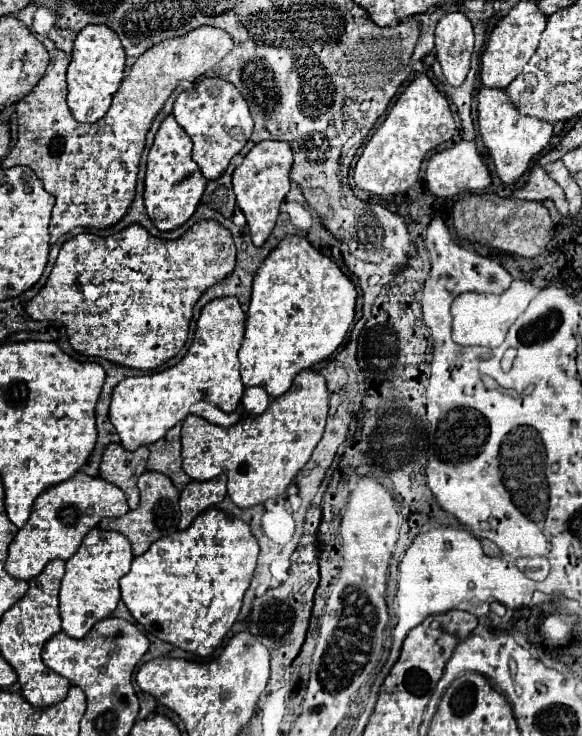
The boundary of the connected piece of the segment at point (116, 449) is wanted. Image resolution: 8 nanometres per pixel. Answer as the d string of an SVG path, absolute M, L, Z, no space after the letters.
M108 444L100 464L100 478L122 488L126 492L126 500L132 510L140 504L136 480L146 472L146 460L148 460L146 446L128 452L120 444Z

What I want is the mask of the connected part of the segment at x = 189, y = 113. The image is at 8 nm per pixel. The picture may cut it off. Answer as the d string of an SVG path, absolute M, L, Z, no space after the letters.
M204 78L194 88L184 90L174 102L174 118L186 130L186 134L194 142L192 158L202 170L206 180L216 180L230 164L232 156L236 156L252 134L252 116L246 100L234 88L234 84L220 78Z

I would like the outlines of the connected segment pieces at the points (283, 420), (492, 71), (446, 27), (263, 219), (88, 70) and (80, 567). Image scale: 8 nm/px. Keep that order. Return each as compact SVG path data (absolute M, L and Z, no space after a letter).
M302 370L290 390L276 398L264 414L246 416L232 428L214 426L200 416L188 416L182 424L182 468L192 480L200 482L226 472L232 502L238 508L252 508L286 492L320 442L326 416L328 390L324 378L314 370Z
M518 2L492 30L488 38L488 46L482 54L482 66L480 66L480 78L484 86L492 88L506 88L512 78L516 78L524 64L530 60L534 50L538 48L540 34L546 28L546 16L538 10L534 2Z
M452 12L436 24L436 58L450 86L460 86L470 70L474 32L470 20Z
M258 142L244 156L242 164L232 174L236 202L248 220L252 242L256 246L262 246L268 240L276 224L280 212L278 208L290 190L290 170L292 170L292 148L288 142Z
M88 24L78 32L72 62L68 66L68 106L76 120L96 122L106 114L124 78L124 60L120 38L110 28L104 28L104 24Z
M94 528L86 534L76 554L66 560L66 574L60 588L62 630L70 638L84 638L96 622L108 618L114 612L120 600L118 580L130 570L132 558L130 542L120 532Z

